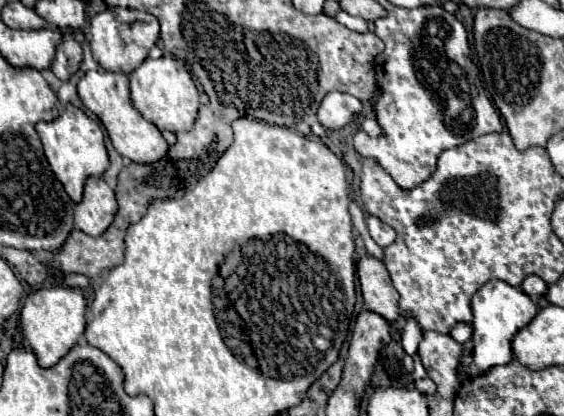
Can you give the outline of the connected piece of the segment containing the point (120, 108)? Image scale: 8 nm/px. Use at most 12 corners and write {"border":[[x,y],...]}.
{"border":[[87,71],[83,105],[119,155],[155,163],[169,149],[131,103],[127,73]]}

